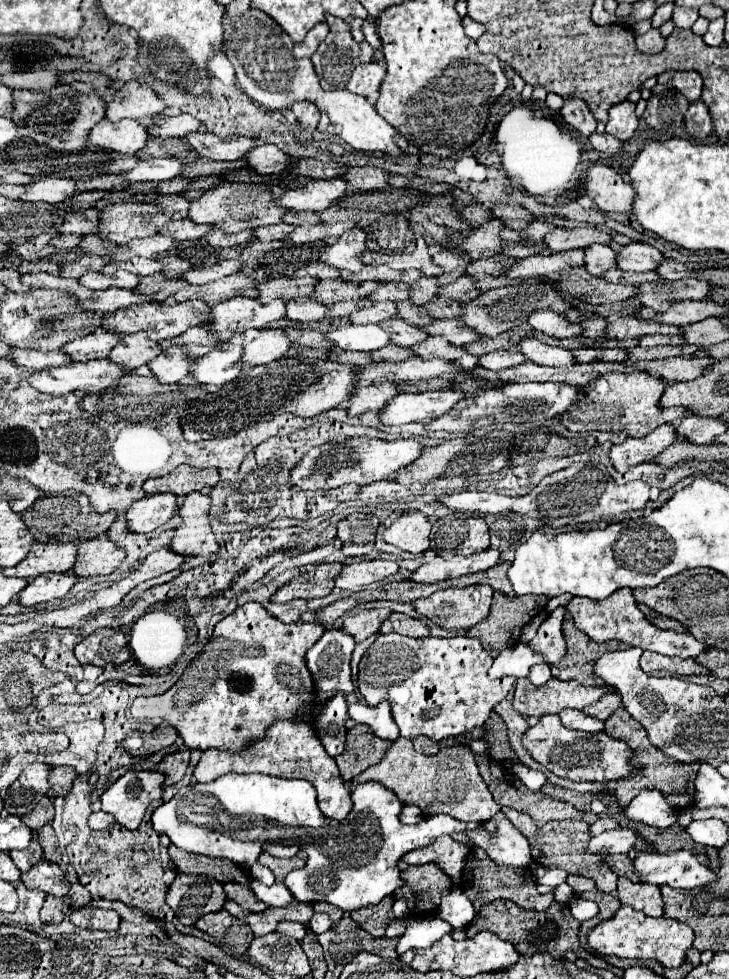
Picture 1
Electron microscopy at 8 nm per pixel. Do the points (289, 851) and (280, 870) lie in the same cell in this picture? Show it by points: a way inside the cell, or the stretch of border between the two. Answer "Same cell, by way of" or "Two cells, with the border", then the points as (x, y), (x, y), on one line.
Two cells, with the border (262, 853), (270, 854), (271, 856), (284, 859), (293, 858), (293, 856), (297, 855)

